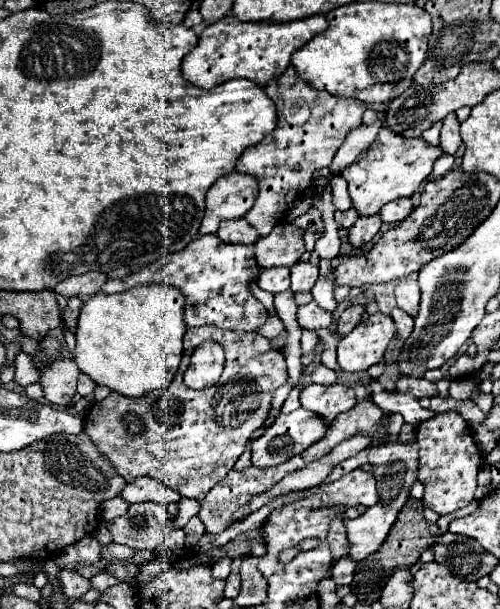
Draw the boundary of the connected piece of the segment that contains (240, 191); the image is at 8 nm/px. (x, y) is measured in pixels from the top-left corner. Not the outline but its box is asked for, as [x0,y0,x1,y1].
[200,173,258,235]

